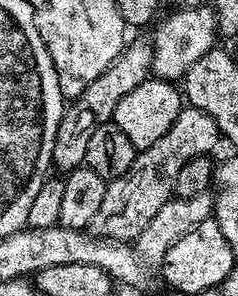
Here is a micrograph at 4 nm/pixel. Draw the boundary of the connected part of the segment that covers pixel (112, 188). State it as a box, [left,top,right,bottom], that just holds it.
[92,108,220,242]

